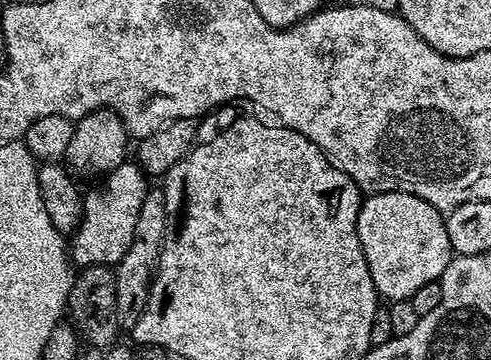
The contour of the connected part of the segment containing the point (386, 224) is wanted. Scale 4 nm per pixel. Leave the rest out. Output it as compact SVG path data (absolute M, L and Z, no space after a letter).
M385 192L368 194L362 199L357 216L357 236L369 264L369 276L373 276L376 294L391 302L405 302L424 284L438 282L450 264L453 251L449 244L449 232L444 215L434 206L409 192Z

